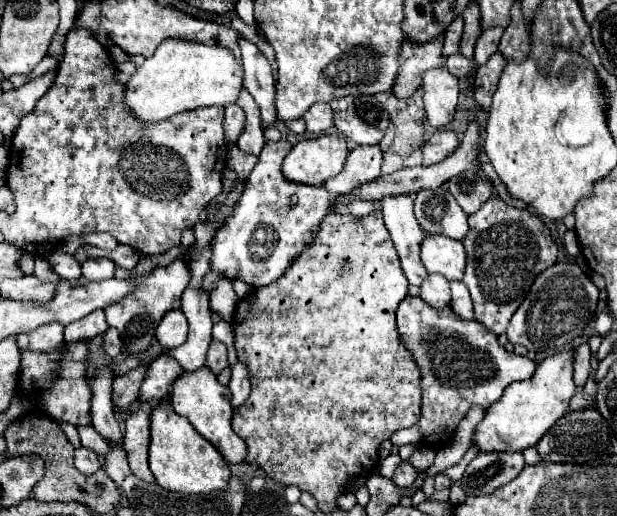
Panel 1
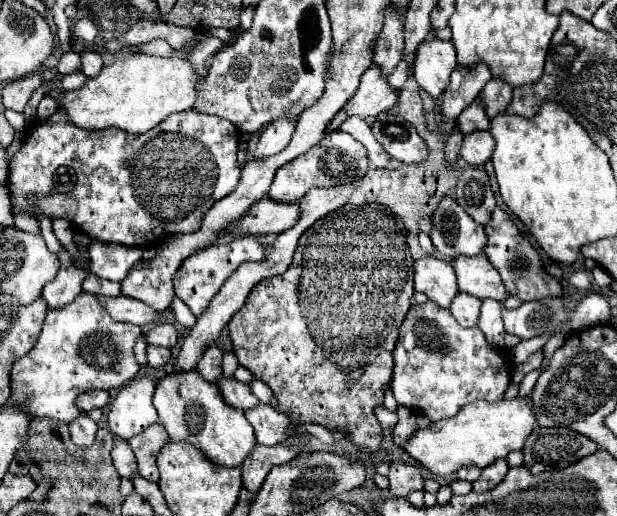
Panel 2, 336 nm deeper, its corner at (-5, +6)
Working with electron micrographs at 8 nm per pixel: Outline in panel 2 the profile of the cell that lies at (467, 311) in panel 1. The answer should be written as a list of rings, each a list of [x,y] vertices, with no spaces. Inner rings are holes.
[[[490,299],[482,301],[480,321],[478,321],[478,329],[484,333],[490,347],[498,351],[504,349],[504,325],[502,325],[500,309],[502,309],[502,303],[498,301],[490,301]]]

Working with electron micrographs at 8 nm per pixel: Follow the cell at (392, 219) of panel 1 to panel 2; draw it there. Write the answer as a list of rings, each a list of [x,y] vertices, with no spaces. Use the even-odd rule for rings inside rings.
[[[438,257],[418,259],[414,263],[414,289],[424,293],[440,307],[450,309],[450,303],[458,293],[458,283],[452,265]]]

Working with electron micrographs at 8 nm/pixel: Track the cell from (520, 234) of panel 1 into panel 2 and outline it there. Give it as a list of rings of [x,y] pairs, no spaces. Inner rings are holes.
[[[496,207],[496,211],[494,211],[492,225],[486,227],[486,235],[488,235],[488,245],[486,245],[484,253],[488,255],[488,259],[492,261],[492,265],[496,269],[500,269],[500,277],[502,277],[502,281],[506,281],[506,289],[508,289],[510,295],[516,295],[522,301],[560,297],[560,293],[562,293],[560,281],[552,279],[544,271],[542,261],[538,259],[538,251],[530,245],[528,237],[522,235],[516,229],[516,225],[512,223],[512,219],[500,207]]]

